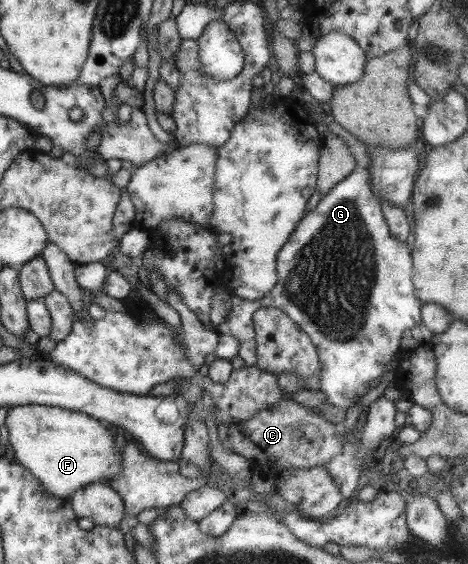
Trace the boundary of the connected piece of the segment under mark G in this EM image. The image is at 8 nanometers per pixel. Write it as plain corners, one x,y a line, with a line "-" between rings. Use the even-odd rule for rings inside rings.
355,167
342,181
333,185
312,210
306,211
293,229
288,242
276,254
276,285
262,299
256,301
231,296
228,299
230,311
216,329
217,333
230,334
239,339
237,355
246,366
252,366
256,347
253,313
262,307
279,309
310,338
321,367
319,391
325,395
325,401
330,407
343,410
358,405
361,397
367,393
370,381
379,379
383,375
385,364
401,354
398,345
402,331
421,323
422,303
414,293
413,269
408,248
406,243
391,237
381,210
380,198
372,191
370,178
366,169
-
316,285
318,291
324,289
324,299
320,297
318,303

